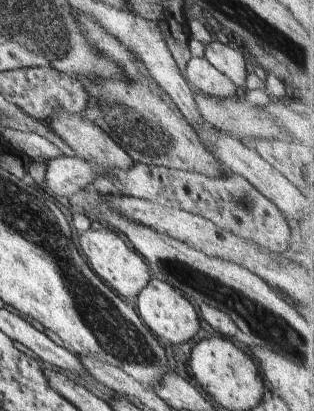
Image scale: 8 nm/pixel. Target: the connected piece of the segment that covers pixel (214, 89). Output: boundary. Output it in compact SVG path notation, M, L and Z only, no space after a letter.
M205 57L192 58L186 66L185 80L195 91L215 98L235 97L237 85L218 71Z

